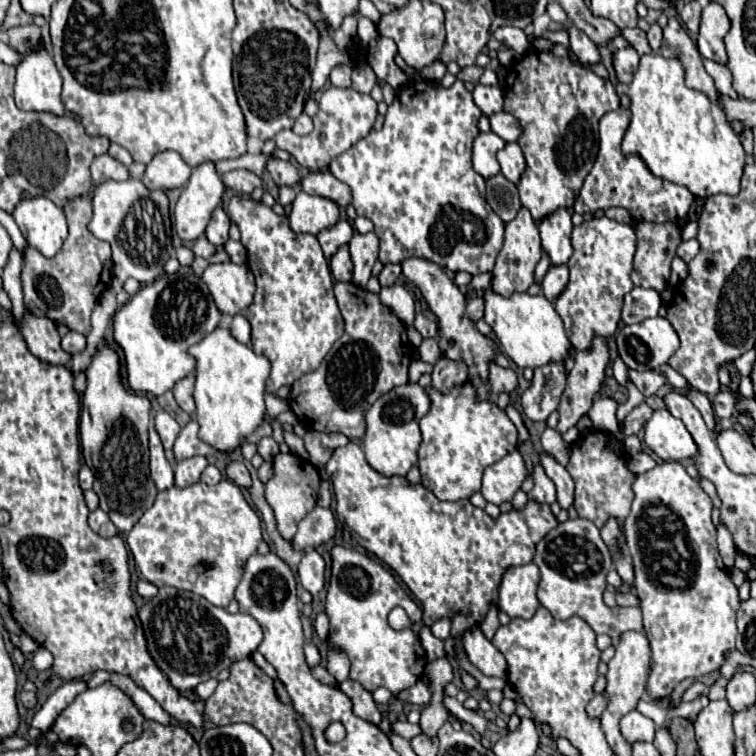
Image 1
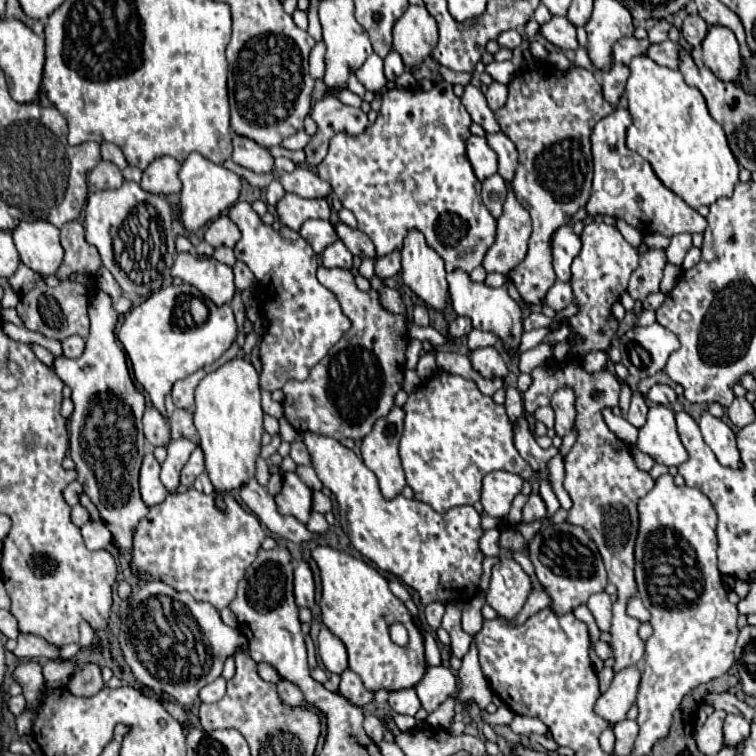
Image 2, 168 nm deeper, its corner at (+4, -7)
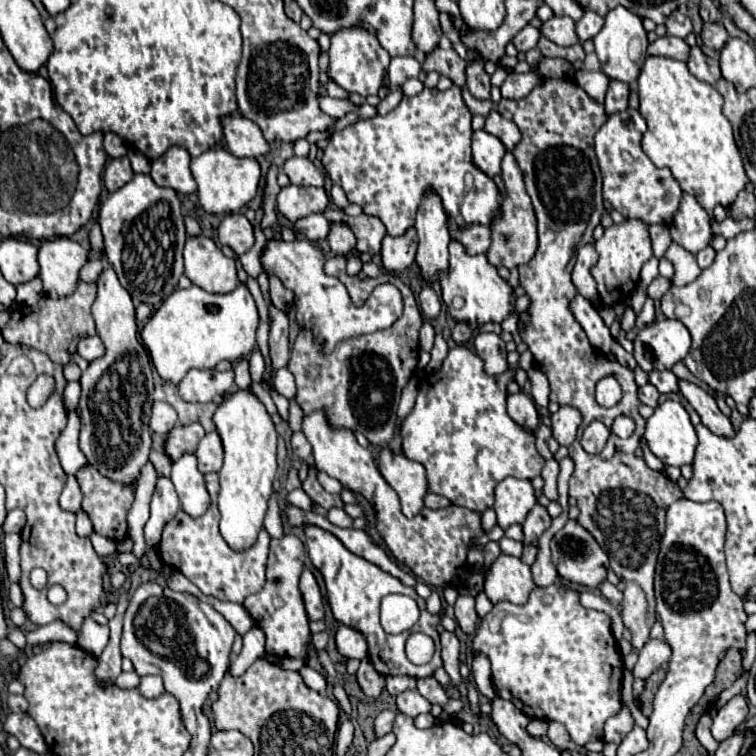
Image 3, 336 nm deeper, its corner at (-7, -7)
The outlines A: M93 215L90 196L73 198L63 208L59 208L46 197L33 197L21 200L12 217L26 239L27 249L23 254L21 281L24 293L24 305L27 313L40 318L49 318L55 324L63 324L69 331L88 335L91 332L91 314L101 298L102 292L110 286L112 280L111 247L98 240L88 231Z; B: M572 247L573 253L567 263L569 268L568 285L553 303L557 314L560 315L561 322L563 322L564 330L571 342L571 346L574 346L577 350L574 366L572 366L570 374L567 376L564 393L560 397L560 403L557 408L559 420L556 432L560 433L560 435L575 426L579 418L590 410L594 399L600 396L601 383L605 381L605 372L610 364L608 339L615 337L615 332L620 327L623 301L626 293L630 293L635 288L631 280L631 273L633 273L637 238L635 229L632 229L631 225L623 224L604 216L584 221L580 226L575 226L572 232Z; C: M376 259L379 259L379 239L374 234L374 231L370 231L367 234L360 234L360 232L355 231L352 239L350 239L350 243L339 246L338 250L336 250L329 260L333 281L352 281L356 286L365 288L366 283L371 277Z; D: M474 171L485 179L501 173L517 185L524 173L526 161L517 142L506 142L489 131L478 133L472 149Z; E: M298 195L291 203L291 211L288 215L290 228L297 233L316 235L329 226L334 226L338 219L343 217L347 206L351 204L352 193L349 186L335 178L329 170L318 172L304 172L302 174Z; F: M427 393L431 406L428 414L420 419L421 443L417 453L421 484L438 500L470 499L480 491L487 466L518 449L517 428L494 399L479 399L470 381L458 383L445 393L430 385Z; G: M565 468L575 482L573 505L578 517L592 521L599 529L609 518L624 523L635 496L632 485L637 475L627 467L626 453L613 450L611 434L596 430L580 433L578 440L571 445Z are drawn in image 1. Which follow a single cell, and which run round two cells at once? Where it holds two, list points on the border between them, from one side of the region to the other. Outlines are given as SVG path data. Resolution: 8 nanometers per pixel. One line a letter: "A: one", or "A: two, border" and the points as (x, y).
A: two, border (63, 208), (67, 235), (61, 248), (53, 256), (46, 257), (27, 245)
B: two, border (607, 340), (598, 336), (587, 347), (577, 351)
C: two, border (349, 244), (351, 262), (352, 280)
D: two, border (506, 142), (495, 154), (501, 172)
E: two, border (298, 190), (328, 197), (340, 208), (342, 213)
F: one
G: one

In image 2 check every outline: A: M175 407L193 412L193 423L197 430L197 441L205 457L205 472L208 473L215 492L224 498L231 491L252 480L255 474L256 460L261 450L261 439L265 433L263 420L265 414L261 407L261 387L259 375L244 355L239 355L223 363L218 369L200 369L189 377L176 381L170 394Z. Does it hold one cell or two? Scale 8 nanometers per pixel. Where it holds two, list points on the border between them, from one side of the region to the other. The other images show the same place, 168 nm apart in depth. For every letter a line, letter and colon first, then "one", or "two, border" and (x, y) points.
A: two, border (207, 371), (195, 387), (193, 411)

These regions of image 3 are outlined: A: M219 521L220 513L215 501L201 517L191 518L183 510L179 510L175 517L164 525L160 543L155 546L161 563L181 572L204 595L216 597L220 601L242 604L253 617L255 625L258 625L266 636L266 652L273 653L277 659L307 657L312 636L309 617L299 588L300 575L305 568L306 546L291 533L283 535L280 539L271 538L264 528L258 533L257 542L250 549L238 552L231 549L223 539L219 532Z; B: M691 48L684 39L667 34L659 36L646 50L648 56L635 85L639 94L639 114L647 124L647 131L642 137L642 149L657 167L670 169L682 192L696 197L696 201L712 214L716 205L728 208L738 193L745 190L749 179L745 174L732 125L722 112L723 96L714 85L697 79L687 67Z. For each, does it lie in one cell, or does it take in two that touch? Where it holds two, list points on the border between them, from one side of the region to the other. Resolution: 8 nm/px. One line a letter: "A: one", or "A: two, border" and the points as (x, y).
A: two, border (272, 538), (268, 543), (263, 586), (257, 592), (247, 596), (242, 601), (242, 604)
B: two, border (648, 55), (669, 56), (685, 62)

